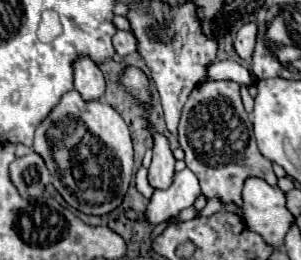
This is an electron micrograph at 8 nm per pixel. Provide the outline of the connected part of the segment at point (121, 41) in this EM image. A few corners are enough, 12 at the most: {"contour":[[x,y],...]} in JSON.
{"contour":[[119,30],[113,38],[117,54],[137,52],[137,38],[131,30]]}

